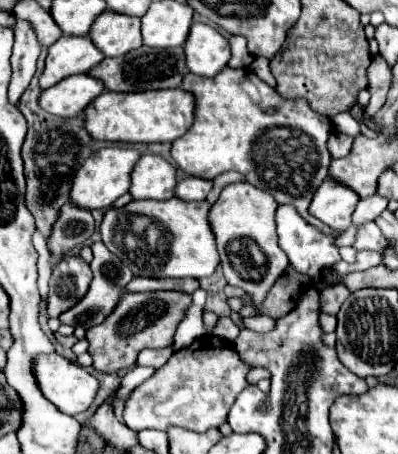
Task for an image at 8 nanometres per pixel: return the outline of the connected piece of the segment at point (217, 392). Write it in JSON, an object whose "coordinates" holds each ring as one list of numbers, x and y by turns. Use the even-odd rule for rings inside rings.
{"coordinates":[[203,336,197,338,191,346,177,350,165,366,161,366,149,380,145,380,141,386,137,386,131,396,125,402,125,412,123,420,131,430,145,430,145,428,155,428,155,430,167,430,169,426,181,426,193,432,207,432,209,428,219,428,229,414,229,408,233,406,235,398,249,386,245,376,249,372,249,366,245,366,235,348,229,342,221,342,219,338,213,336]]}

